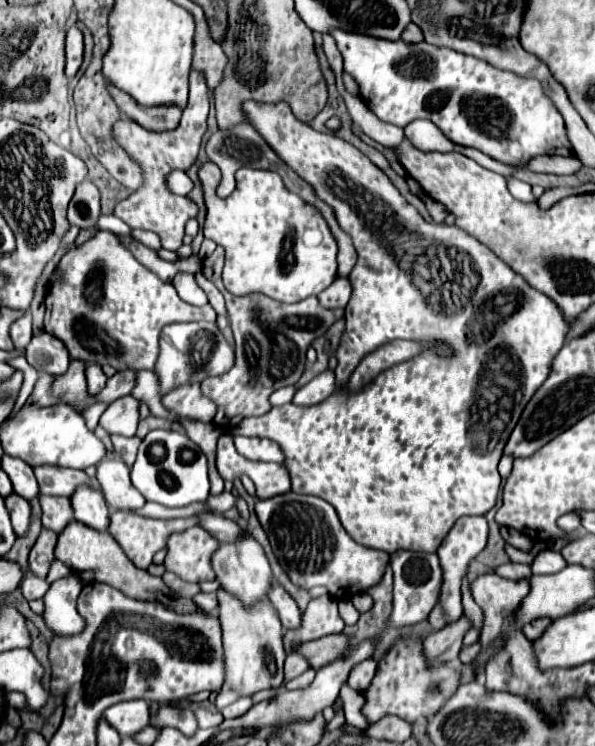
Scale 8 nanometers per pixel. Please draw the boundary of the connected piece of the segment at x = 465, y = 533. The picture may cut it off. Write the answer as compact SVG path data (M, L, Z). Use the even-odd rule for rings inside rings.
M460 517L438 549L439 562L444 569L444 587L438 603L448 613L448 623L456 621L463 614L463 606L460 603L460 581L468 569L468 563L486 547L486 541L488 541L488 523L484 517Z

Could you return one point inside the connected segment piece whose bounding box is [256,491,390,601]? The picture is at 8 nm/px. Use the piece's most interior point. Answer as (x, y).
(313, 548)

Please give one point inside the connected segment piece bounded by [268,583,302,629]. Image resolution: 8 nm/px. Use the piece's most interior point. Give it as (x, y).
(289, 613)

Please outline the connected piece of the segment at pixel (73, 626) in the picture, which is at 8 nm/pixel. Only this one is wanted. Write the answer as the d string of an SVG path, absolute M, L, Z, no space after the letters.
M72 571L68 577L58 579L50 585L44 595L46 625L58 635L74 635L84 627L82 617L76 611L76 599L82 591L82 579Z

